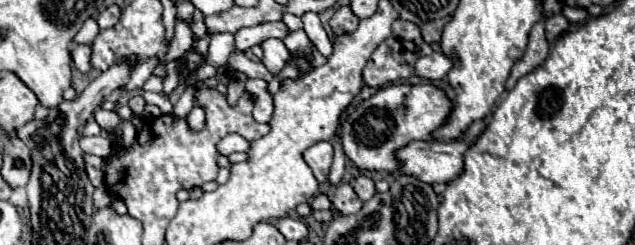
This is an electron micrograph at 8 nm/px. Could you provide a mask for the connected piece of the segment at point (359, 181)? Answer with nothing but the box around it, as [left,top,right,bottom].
[351,176,375,202]

